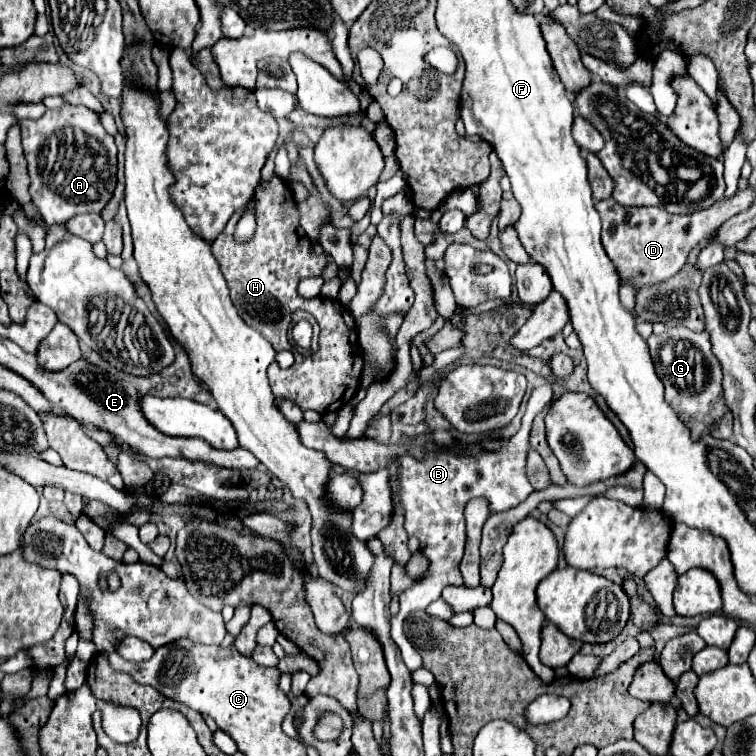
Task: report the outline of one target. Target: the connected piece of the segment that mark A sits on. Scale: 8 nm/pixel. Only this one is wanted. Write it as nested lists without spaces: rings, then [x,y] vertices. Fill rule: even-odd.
[[[64,103],[58,109],[46,109],[46,113],[40,119],[22,121],[20,127],[22,127],[24,155],[28,159],[28,173],[32,179],[30,183],[32,205],[42,213],[44,221],[48,225],[66,223],[68,219],[80,213],[102,211],[102,207],[110,201],[112,191],[116,187],[116,145],[114,139],[104,131],[98,115],[84,105]]]

